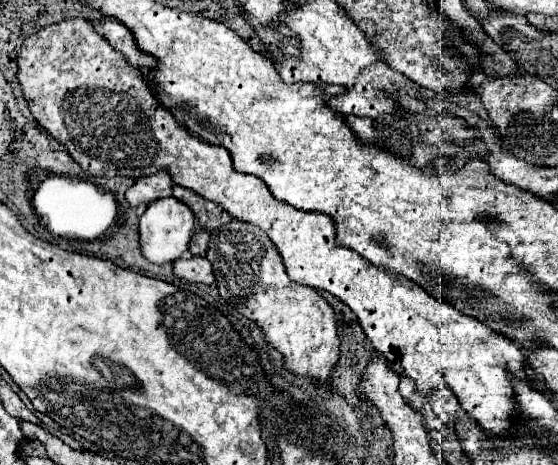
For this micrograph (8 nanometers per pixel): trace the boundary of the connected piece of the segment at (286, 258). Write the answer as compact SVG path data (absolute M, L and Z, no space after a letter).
M62 20L28 36L18 54L18 80L22 84L22 92L32 116L60 144L66 146L68 154L82 166L86 174L108 178L138 178L168 168L172 180L178 186L190 188L198 196L220 204L226 212L230 212L232 218L262 228L278 248L278 254L290 280L312 286L316 290L326 290L340 298L346 306L350 306L352 312L358 312L360 326L370 338L372 346L378 352L382 352L382 356L386 356L386 362L390 364L390 368L394 368L394 372L412 378L420 394L426 396L434 388L446 384L456 394L458 402L468 412L468 416L474 418L488 434L504 436L510 430L516 410L512 400L512 386L508 382L506 372L510 370L516 378L528 382L526 374L522 372L522 364L526 358L522 356L522 350L516 342L490 330L480 320L474 320L472 316L458 312L454 306L436 300L412 280L402 276L390 276L382 268L372 266L356 252L338 246L334 220L330 216L320 212L302 212L290 204L274 200L272 192L266 188L266 184L262 184L262 180L250 174L234 172L230 152L226 152L226 148L222 146L210 146L206 142L200 142L196 136L186 134L184 128L178 126L174 116L170 116L168 108L162 108L150 84L146 82L142 70L128 66L126 58L118 50L114 50L102 36L98 36L90 28L88 20Z

